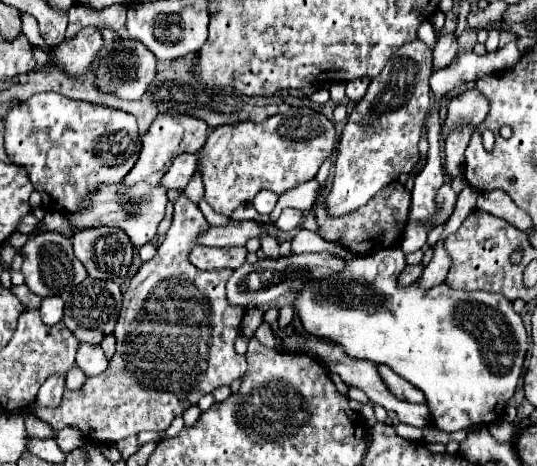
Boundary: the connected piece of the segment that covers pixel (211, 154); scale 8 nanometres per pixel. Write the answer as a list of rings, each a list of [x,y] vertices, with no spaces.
[[[290,108],[286,112],[280,112],[276,116],[270,116],[268,120],[256,124],[256,122],[240,122],[234,126],[220,126],[214,128],[208,136],[206,144],[198,152],[198,172],[202,176],[204,188],[206,188],[206,202],[214,208],[214,212],[230,216],[238,206],[252,202],[252,198],[258,194],[258,190],[272,190],[278,196],[288,192],[290,188],[296,188],[308,180],[312,180],[318,172],[318,168],[332,158],[336,144],[336,128],[334,124],[322,114],[312,108]]]

